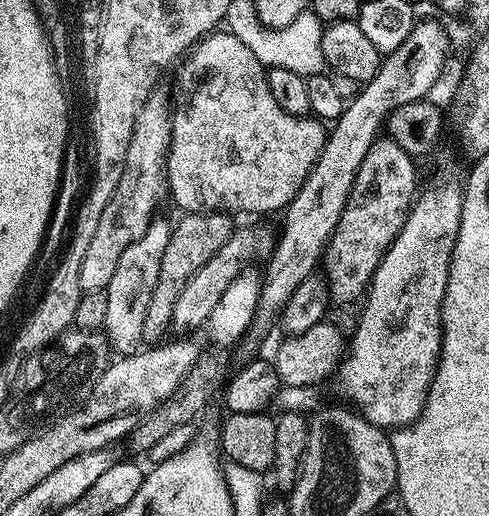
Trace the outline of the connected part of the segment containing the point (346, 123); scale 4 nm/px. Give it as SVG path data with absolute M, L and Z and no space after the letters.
M434 20L417 21L410 29L410 37L398 45L388 55L383 56L378 73L373 79L368 80L359 88L359 91L345 106L340 119L331 124L324 141L324 151L318 157L318 161L312 166L312 171L306 177L302 189L288 202L286 210L283 212L284 228L275 240L270 254L267 256L268 268L264 271L264 279L260 283L260 296L256 305L256 312L252 317L252 323L248 327L248 334L242 340L242 347L252 351L256 347L256 342L268 331L268 323L275 324L281 311L284 310L286 301L317 270L324 254L324 246L328 243L328 238L334 233L338 225L338 217L342 217L342 209L346 209L346 201L350 197L350 189L354 185L354 177L358 173L358 165L362 165L362 157L370 149L370 145L378 138L376 130L385 126L388 114L398 105L406 105L410 101L418 101L429 94L428 90L440 79L440 74L444 71L444 62L448 59L448 35L435 23Z

